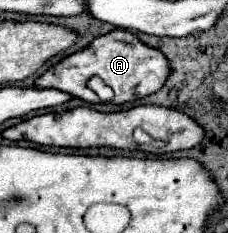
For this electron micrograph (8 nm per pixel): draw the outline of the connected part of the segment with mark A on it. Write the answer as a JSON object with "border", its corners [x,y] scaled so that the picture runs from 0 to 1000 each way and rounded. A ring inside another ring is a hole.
{"border":[[[504,124],[469,150],[408,167],[408,185],[382,210],[285,245],[268,270],[250,270],[215,305],[197,305],[154,348],[154,365],[189,373],[189,382],[224,373],[224,382],[285,391],[285,399],[311,399],[320,416],[346,416],[390,442],[434,442],[425,399],[382,373],[390,339],[425,322],[504,391],[496,442],[557,442],[557,433],[592,433],[592,425],[618,425],[618,416],[645,416],[645,408],[697,391],[715,373],[715,348],[732,348],[741,305],[750,296],[715,245],[715,227],[697,227],[697,210],[662,210],[654,193],[627,193],[601,167],[601,150],[583,150],[548,124]]]}

